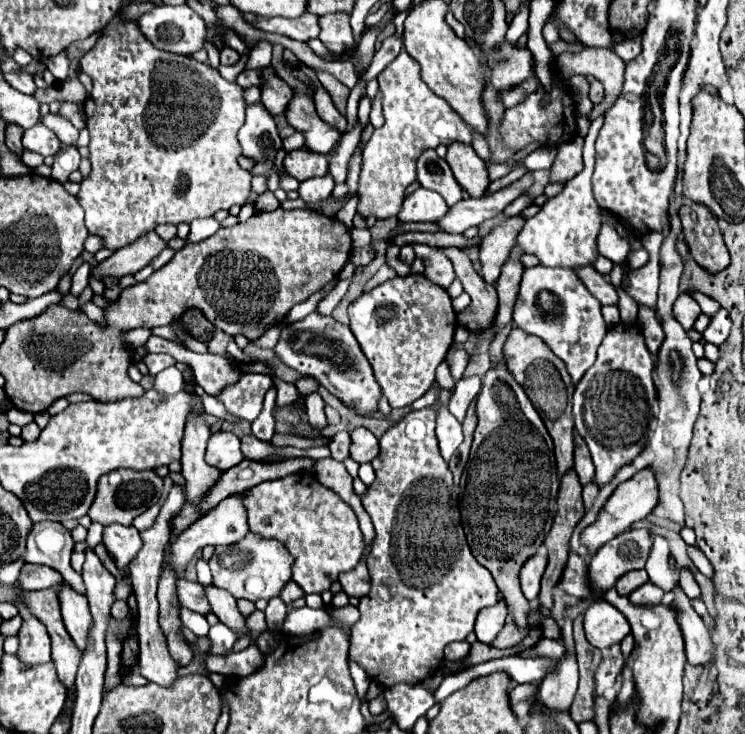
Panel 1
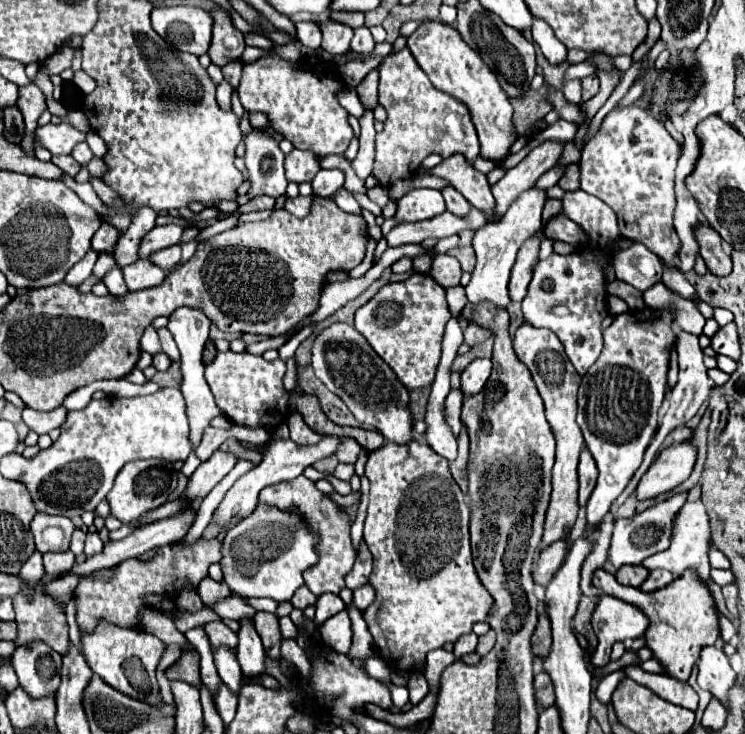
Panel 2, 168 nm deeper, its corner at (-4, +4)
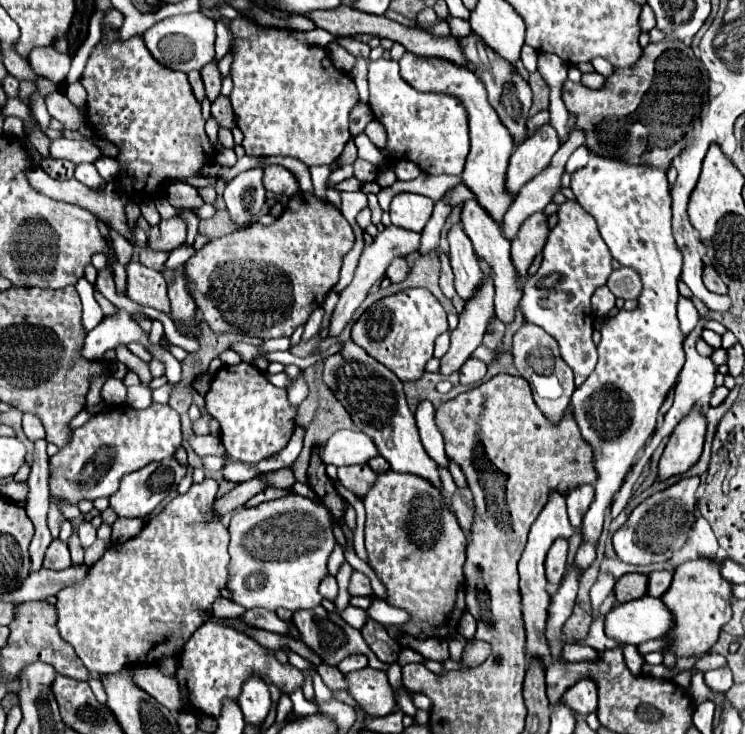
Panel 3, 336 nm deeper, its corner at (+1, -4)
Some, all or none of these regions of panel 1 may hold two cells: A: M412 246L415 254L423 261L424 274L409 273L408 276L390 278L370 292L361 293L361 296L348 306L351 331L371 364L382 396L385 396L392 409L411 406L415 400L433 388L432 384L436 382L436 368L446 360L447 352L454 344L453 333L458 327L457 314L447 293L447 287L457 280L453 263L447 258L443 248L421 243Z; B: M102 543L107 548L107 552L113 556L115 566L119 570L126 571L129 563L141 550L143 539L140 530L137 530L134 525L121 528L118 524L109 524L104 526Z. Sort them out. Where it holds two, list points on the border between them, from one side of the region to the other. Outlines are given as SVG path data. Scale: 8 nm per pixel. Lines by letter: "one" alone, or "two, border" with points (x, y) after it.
A: two, border (423, 274), (434, 283), (446, 289)
B: one

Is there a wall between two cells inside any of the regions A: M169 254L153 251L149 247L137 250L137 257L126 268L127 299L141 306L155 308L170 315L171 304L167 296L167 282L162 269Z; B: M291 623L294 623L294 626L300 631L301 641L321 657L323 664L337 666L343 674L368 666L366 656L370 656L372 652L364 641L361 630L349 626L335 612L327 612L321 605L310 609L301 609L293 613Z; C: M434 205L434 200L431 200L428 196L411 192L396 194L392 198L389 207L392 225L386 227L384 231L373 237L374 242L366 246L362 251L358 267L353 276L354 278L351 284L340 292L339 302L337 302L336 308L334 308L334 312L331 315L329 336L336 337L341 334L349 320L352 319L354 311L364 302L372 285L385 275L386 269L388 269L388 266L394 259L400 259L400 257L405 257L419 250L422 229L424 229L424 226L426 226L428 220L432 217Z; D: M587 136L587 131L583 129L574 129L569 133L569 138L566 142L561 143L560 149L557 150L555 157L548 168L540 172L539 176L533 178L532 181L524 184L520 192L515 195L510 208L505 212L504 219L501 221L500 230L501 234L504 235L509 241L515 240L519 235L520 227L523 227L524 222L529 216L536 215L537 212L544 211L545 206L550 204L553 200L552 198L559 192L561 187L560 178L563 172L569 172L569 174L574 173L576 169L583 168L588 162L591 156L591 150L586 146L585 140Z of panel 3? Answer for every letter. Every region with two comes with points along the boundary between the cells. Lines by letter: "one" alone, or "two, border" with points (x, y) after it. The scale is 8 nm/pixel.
A: two, border (137, 257), (145, 266), (156, 269), (161, 273)
B: two, border (365, 656), (362, 653), (347, 655), (337, 664), (338, 666)
C: two, border (392, 225), (407, 229), (421, 233)
D: two, border (585, 143), (582, 143), (567, 158), (564, 164), (565, 170)

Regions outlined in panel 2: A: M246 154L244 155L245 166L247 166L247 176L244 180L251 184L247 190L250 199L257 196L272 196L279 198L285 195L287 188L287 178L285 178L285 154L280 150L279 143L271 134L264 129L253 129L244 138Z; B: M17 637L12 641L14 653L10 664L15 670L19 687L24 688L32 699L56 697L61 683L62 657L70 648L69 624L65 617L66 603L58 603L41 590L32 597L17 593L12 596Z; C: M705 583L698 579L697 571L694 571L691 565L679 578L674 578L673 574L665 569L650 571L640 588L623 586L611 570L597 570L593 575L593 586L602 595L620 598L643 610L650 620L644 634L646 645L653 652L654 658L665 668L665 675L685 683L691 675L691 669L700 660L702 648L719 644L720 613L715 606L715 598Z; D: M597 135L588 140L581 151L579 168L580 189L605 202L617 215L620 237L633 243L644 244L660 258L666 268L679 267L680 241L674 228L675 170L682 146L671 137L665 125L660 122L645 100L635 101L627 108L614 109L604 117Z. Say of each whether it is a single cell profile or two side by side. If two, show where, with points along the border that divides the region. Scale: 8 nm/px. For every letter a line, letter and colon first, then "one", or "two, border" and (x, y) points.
A: one
B: two, border (14, 649), (29, 643), (42, 642), (62, 656)
C: two, border (674, 579), (652, 591), (646, 592), (640, 588)
D: one

